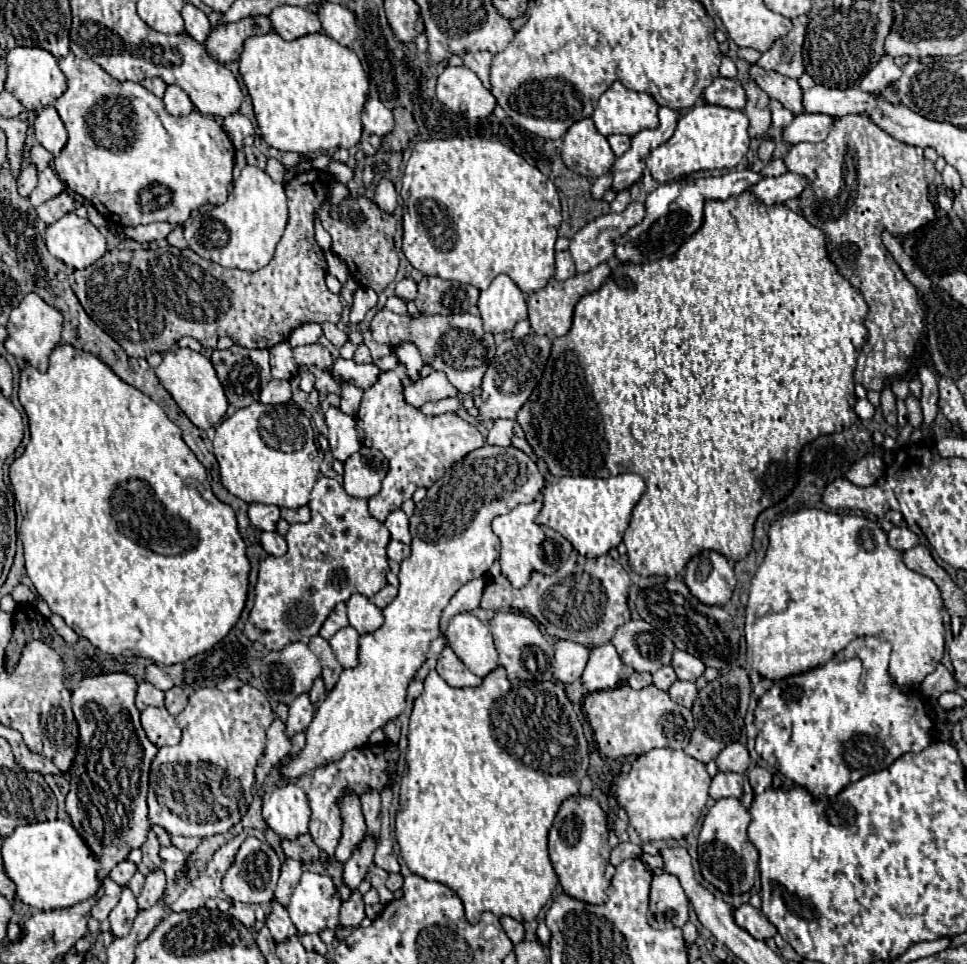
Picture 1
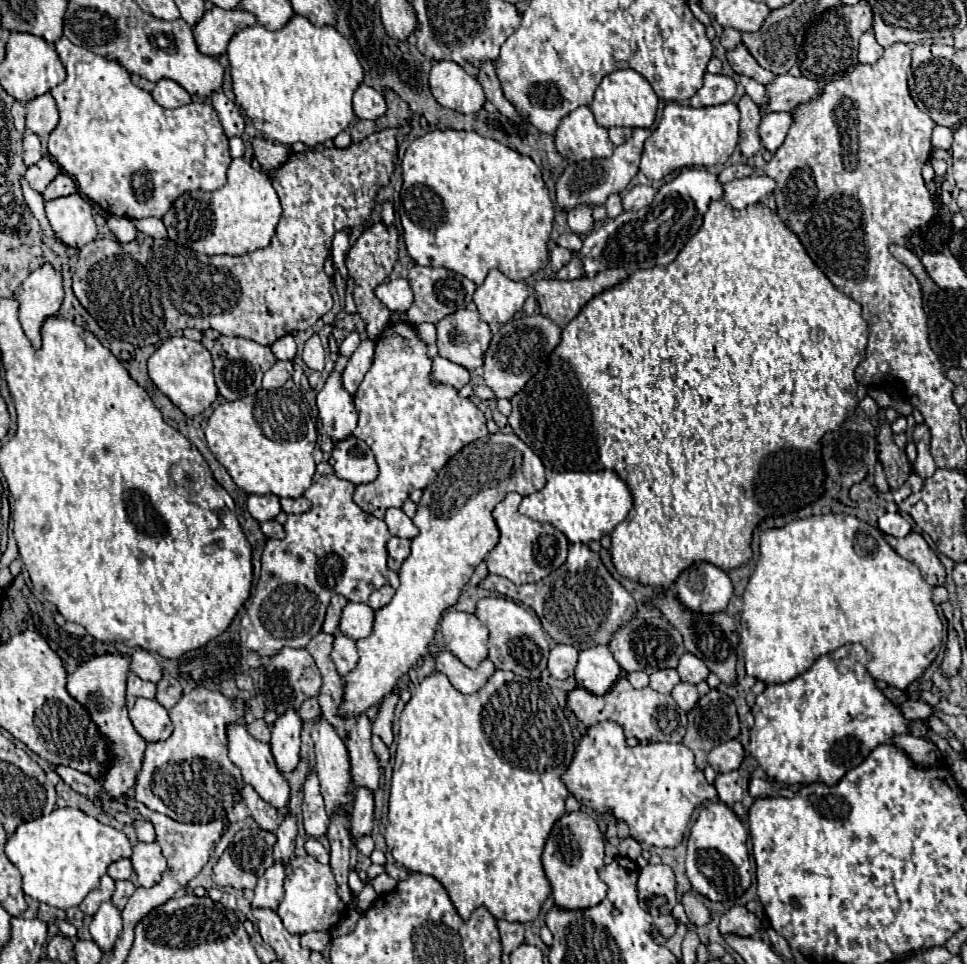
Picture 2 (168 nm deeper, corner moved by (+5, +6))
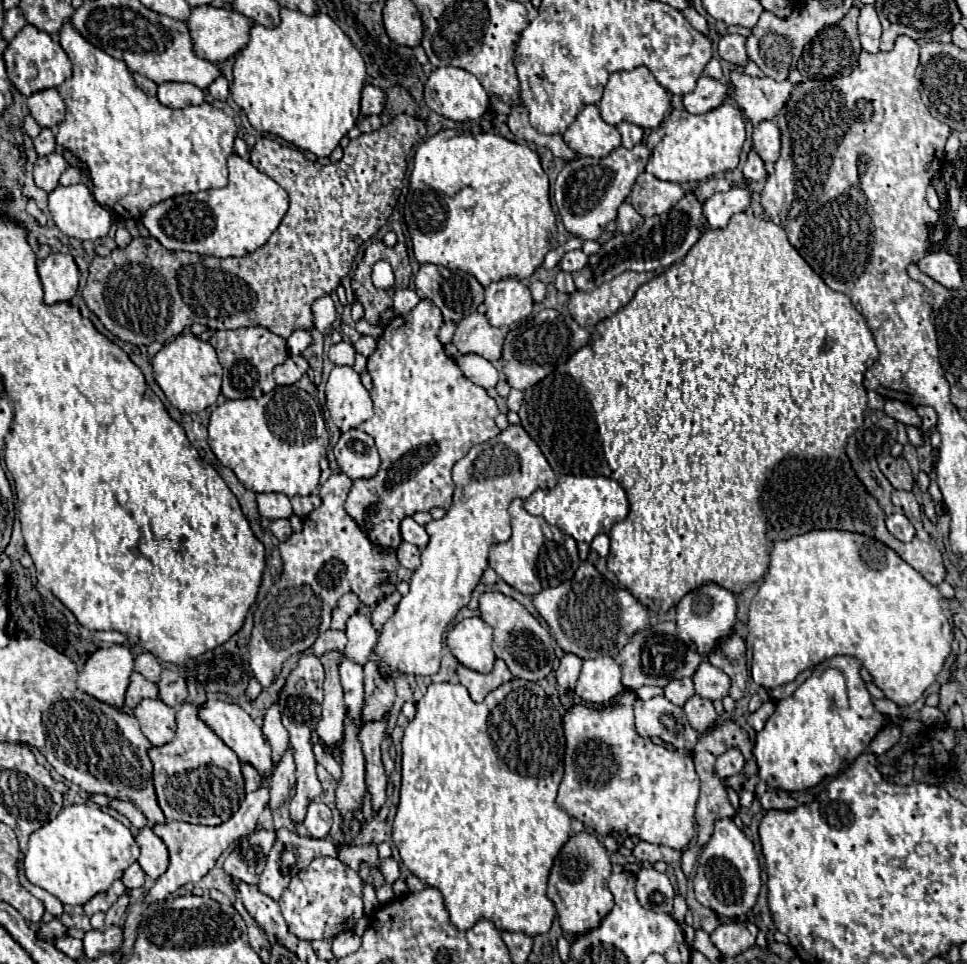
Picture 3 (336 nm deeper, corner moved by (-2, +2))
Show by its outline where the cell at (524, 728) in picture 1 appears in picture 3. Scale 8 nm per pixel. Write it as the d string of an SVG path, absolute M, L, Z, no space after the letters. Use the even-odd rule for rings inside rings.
M514 678L508 684L502 684L500 688L492 690L484 702L474 702L468 696L468 690L462 684L430 684L424 698L416 704L416 716L406 726L404 738L402 738L402 788L400 788L400 804L394 818L394 830L392 840L394 846L400 852L400 858L404 866L416 874L424 884L434 886L442 892L446 908L450 912L450 920L456 928L468 930L478 920L486 918L496 924L496 928L508 930L508 932L526 932L530 936L546 934L552 926L552 920L556 916L554 902L546 896L546 882L552 868L552 862L556 854L560 852L562 844L570 838L570 816L556 804L558 784L564 776L564 726L562 716L556 708L556 704L550 700L550 696L530 680Z

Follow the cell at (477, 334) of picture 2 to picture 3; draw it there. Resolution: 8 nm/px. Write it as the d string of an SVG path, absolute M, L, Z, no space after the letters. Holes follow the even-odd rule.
M472 312L456 324L452 344L458 348L460 354L476 352L478 356L484 356L488 362L496 362L502 354L504 334L500 332L500 328L490 326L484 314Z

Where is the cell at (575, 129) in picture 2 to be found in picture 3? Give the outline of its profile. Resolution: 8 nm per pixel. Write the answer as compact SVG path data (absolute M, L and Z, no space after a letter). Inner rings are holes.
M586 106L570 128L564 132L564 142L578 154L590 158L604 158L620 146L620 134L616 126L606 124L600 118L596 106Z

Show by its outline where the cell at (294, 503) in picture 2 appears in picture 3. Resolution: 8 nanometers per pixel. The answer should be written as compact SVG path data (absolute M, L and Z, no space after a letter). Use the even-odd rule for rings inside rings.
M314 494L310 496L294 496L290 502L292 502L292 508L294 508L294 514L300 516L300 518L308 516L312 510L318 508L322 503L321 498Z

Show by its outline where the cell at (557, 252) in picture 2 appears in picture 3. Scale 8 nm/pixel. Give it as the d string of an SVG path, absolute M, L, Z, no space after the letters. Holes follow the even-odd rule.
M572 250L572 252L566 252L560 260L560 268L564 272L576 272L580 268L584 268L588 262L588 256L582 252L582 250Z

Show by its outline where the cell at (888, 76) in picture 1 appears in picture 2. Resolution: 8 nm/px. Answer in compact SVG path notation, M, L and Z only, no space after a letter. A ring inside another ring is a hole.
M867 30L861 38L859 38L859 62L863 64L873 64L883 56L883 48L877 44L873 30Z

